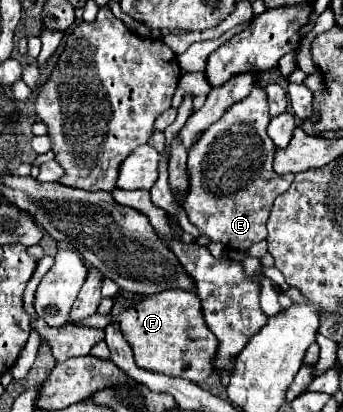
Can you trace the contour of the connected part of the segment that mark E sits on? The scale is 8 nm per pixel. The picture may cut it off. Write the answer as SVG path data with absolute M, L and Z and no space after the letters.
M253 88L245 100L233 104L189 150L189 196L183 208L189 222L195 224L203 236L211 242L221 242L229 250L247 250L267 238L265 224L273 200L293 182L293 174L277 176L277 172L273 172L275 144L267 136L267 124L265 90Z

